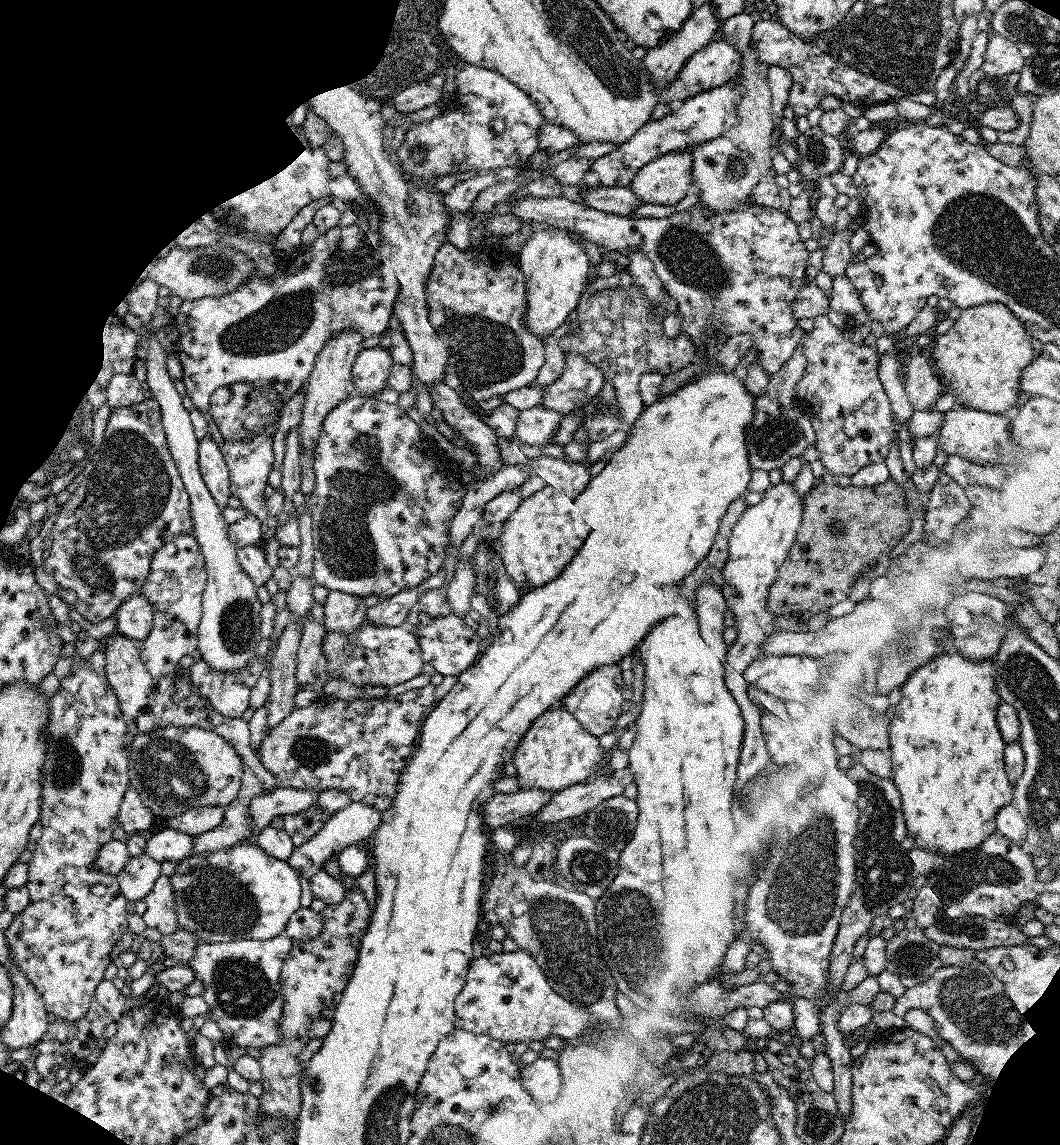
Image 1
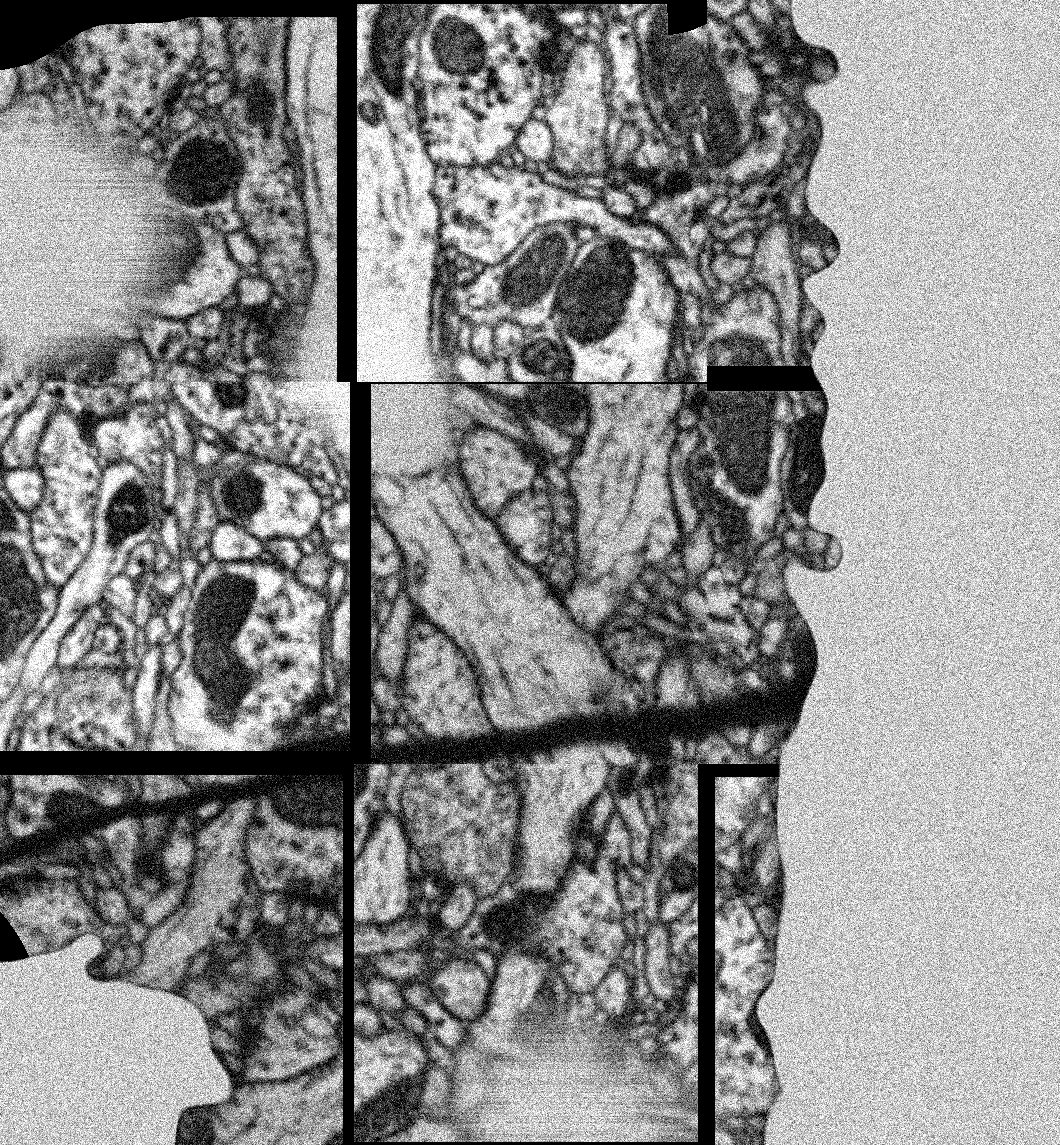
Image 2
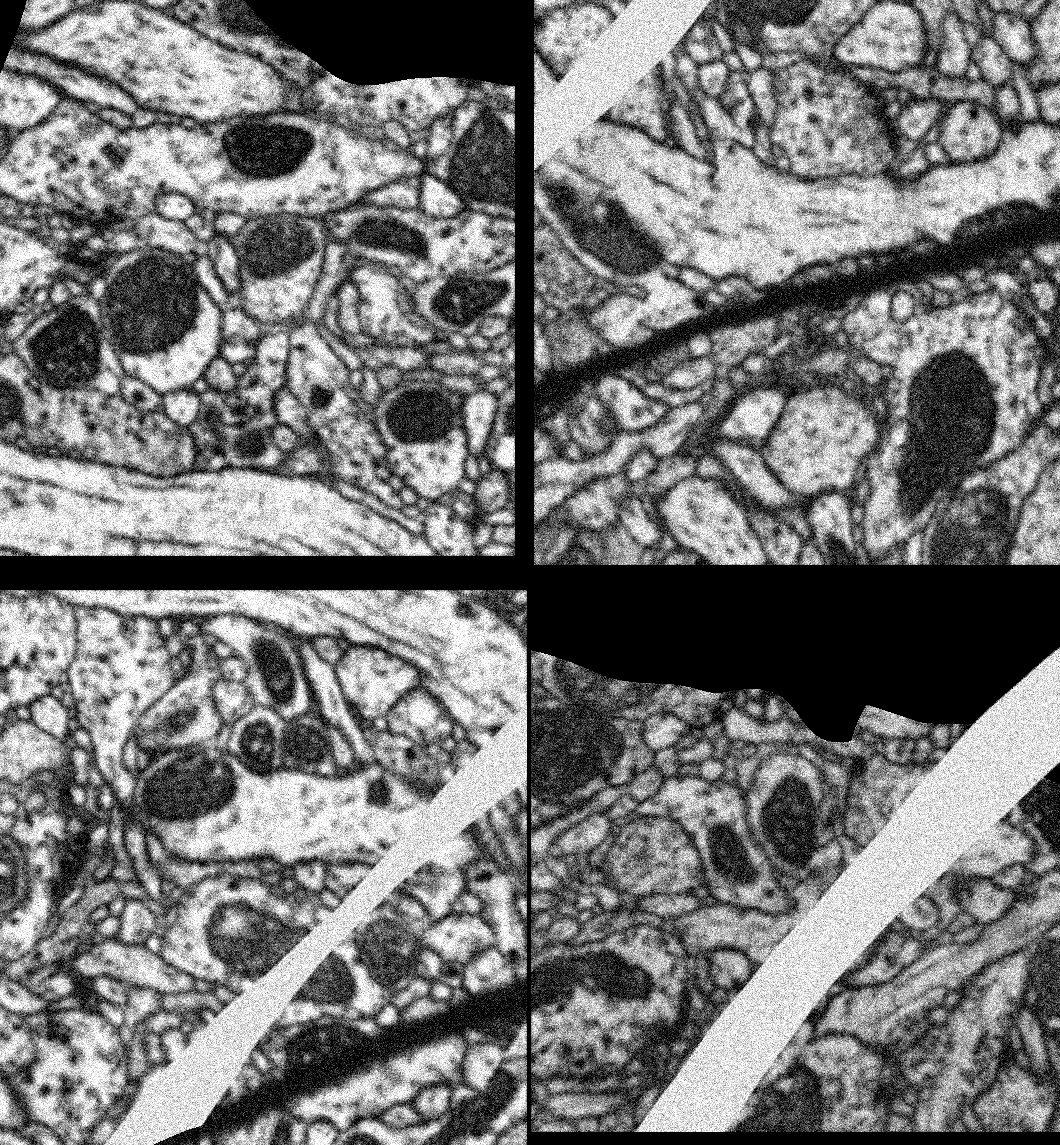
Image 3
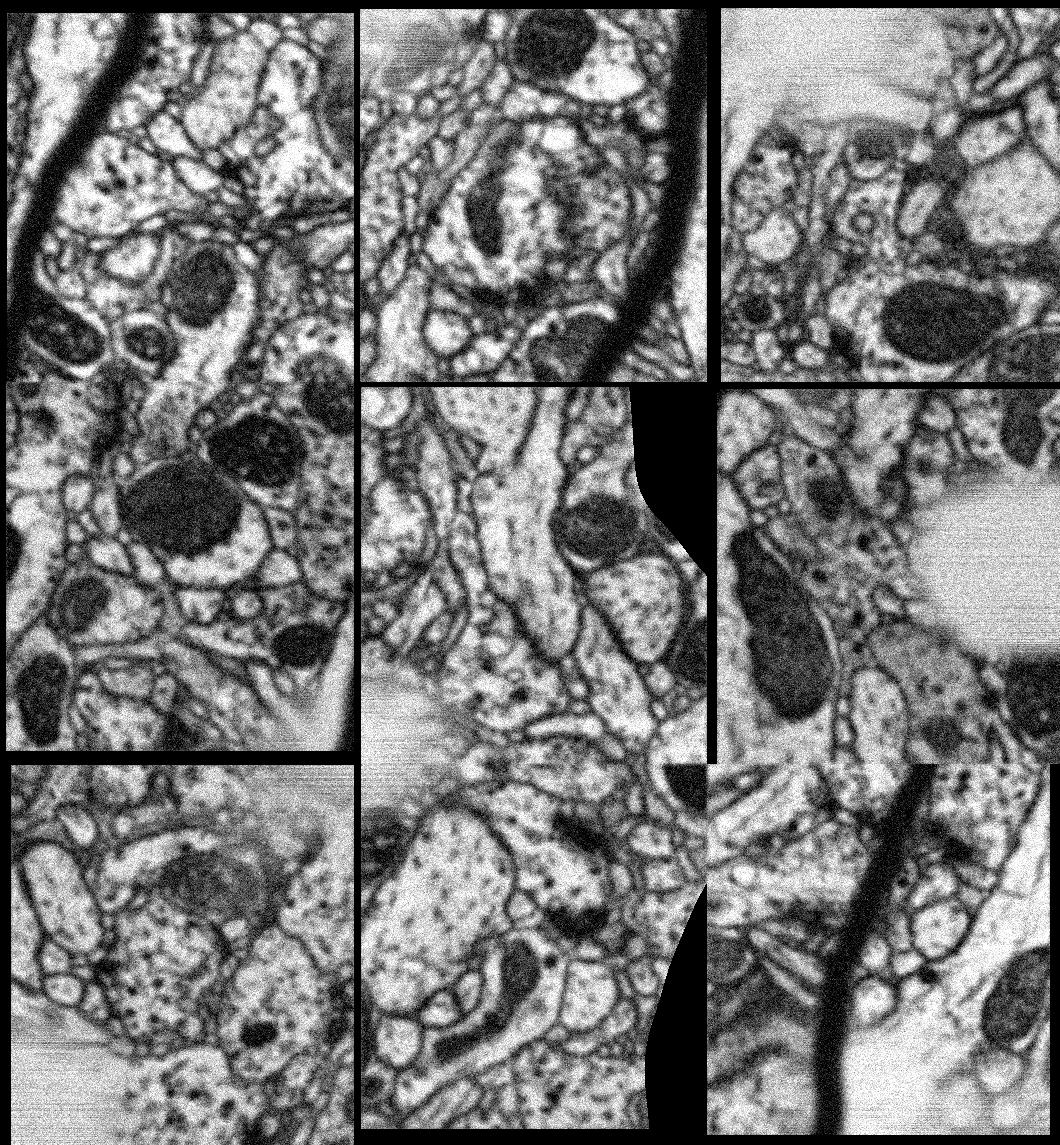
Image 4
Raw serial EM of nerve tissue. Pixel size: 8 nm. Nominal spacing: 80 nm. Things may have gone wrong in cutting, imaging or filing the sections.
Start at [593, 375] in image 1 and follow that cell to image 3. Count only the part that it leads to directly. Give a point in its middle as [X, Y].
[760, 83]

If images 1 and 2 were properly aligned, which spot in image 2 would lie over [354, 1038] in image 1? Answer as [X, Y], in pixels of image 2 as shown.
[323, 145]

